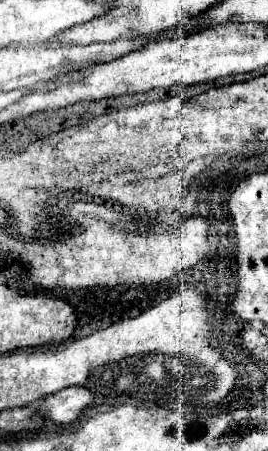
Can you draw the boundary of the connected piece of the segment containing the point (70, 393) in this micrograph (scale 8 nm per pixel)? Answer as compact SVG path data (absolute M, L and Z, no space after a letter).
M70 386L40 400L40 412L54 424L70 424L94 400L94 394L84 386Z

